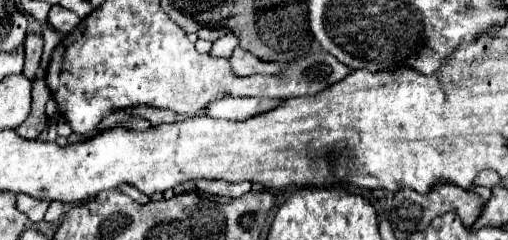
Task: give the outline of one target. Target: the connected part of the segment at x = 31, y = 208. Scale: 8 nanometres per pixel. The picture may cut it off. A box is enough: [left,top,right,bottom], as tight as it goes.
[16,195,50,221]

